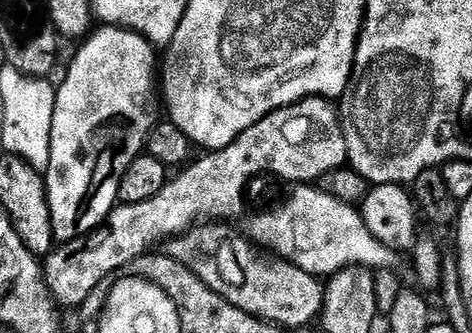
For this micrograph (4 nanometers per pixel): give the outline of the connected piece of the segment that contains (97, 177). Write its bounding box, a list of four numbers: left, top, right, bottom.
[52,24,160,244]

